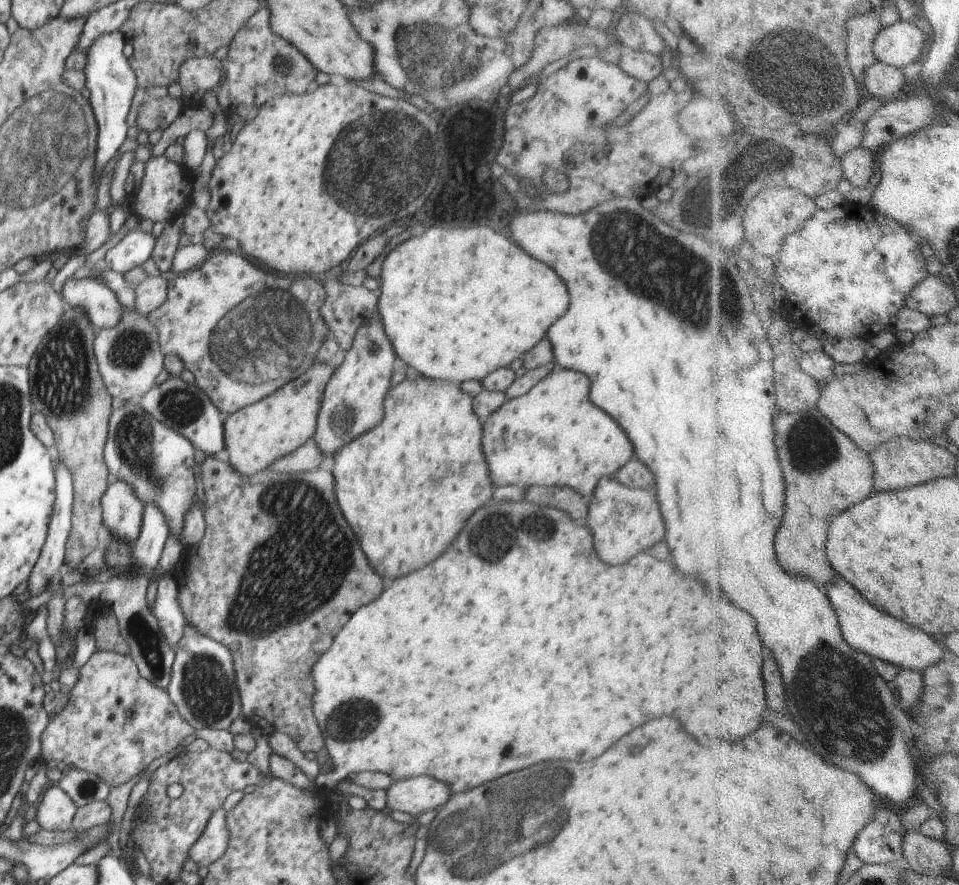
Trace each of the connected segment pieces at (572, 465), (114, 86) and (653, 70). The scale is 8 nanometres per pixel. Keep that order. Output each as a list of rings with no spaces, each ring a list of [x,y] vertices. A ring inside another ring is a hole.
[[[562,370],[546,376],[526,394],[506,399],[505,403],[484,423],[482,448],[494,484],[496,486],[514,484],[518,487],[528,484],[570,486],[590,499],[590,494],[594,495],[600,479],[613,478],[612,474],[634,456],[634,450],[622,428],[606,412],[602,412],[598,406],[590,402],[588,392],[590,392],[588,376],[582,376],[582,372],[574,370]]]
[[[120,31],[103,34],[100,39],[92,41],[92,44],[84,52],[86,64],[82,71],[85,74],[85,86],[90,91],[89,102],[97,122],[98,134],[95,146],[95,159],[97,172],[95,183],[99,179],[104,166],[119,151],[120,146],[126,140],[128,132],[128,112],[132,107],[132,99],[138,94],[137,78],[129,63],[129,58],[122,53],[126,44],[124,35]]]
[[[624,48],[618,60],[618,66],[627,75],[649,83],[662,74],[662,59],[660,55],[645,50],[634,51]]]

